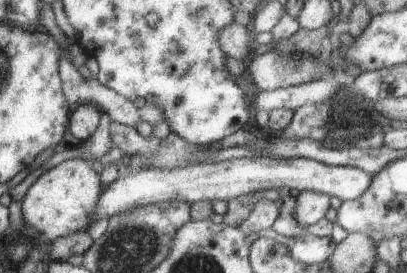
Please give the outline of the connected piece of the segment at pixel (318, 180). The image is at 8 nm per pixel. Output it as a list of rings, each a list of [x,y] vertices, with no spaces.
[[[269,157],[235,158],[219,163],[201,163],[187,168],[145,169],[138,173],[123,172],[99,196],[94,220],[104,217],[110,221],[113,216],[135,210],[139,206],[161,203],[164,201],[189,202],[189,205],[201,200],[216,202],[231,200],[237,196],[247,196],[260,191],[283,188],[289,190],[325,192],[331,197],[337,197],[342,202],[361,198],[371,188],[375,174],[358,167],[331,166],[312,159],[298,157],[281,159]]]

